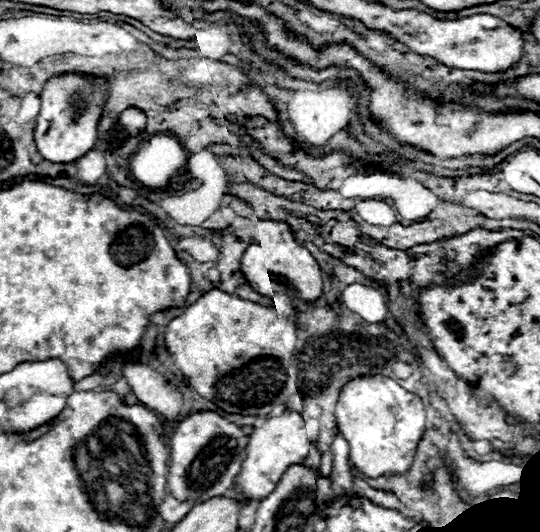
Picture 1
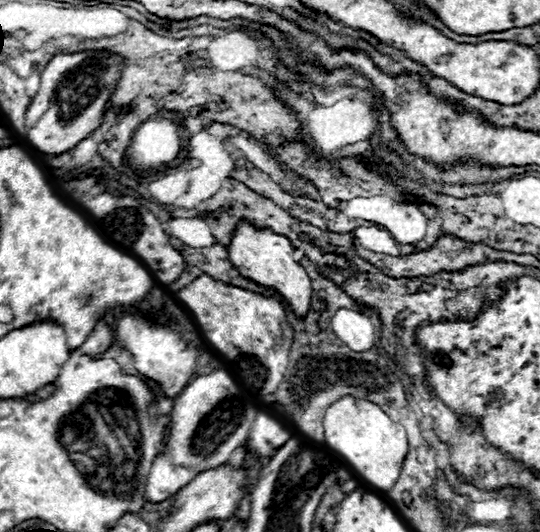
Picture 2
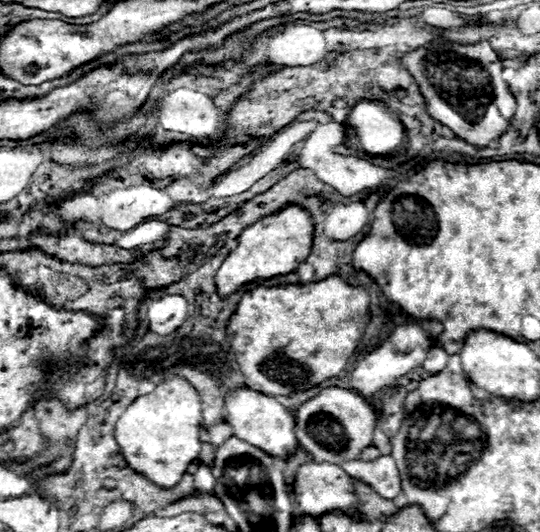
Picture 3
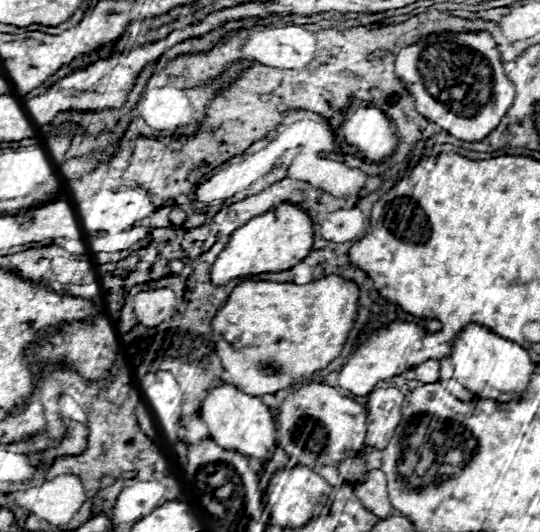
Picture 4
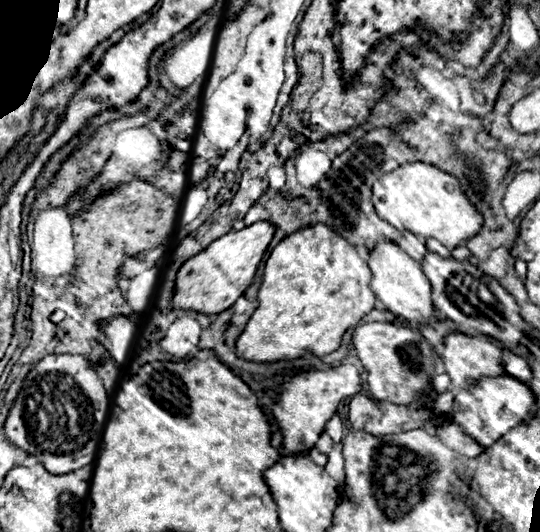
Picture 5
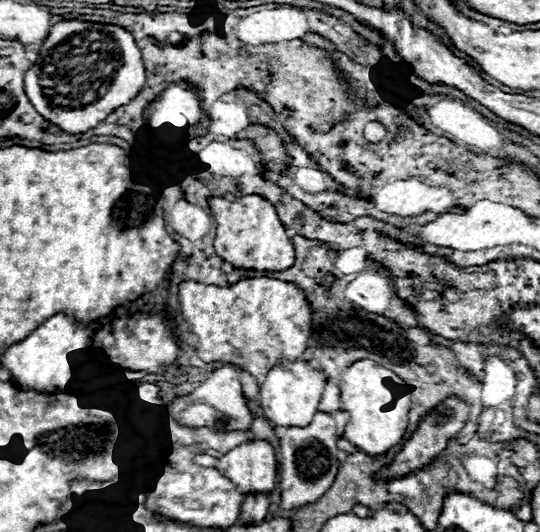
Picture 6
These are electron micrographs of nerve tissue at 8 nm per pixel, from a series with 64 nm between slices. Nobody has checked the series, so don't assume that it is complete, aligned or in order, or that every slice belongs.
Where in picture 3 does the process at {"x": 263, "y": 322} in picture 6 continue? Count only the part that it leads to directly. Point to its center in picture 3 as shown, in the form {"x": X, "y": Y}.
{"x": 286, "y": 343}

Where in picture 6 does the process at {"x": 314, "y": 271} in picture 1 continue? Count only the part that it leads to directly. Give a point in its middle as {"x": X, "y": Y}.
{"x": 248, "y": 232}

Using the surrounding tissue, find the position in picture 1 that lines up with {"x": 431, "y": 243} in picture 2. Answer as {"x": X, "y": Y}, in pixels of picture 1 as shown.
{"x": 432, "y": 214}

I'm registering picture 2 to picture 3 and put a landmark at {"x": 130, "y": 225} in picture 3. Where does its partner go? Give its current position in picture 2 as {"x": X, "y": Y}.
{"x": 396, "y": 234}

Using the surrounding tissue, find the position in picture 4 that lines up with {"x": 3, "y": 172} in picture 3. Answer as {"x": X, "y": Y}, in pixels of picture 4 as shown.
{"x": 25, "y": 171}

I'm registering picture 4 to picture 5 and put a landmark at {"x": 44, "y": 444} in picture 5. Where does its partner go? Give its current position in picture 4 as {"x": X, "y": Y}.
{"x": 489, "y": 68}

